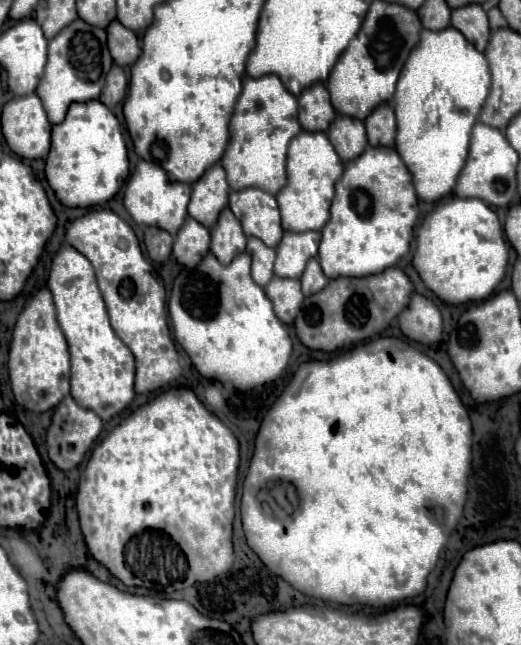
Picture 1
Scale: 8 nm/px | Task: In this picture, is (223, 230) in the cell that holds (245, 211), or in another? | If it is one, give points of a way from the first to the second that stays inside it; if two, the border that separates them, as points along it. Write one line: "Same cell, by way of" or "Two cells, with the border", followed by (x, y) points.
Two cells, with the border (229, 206), (229, 210), (232, 210), (232, 213), (236, 216), (236, 219), (240, 221), (242, 229), (244, 230), (244, 233), (247, 236)

